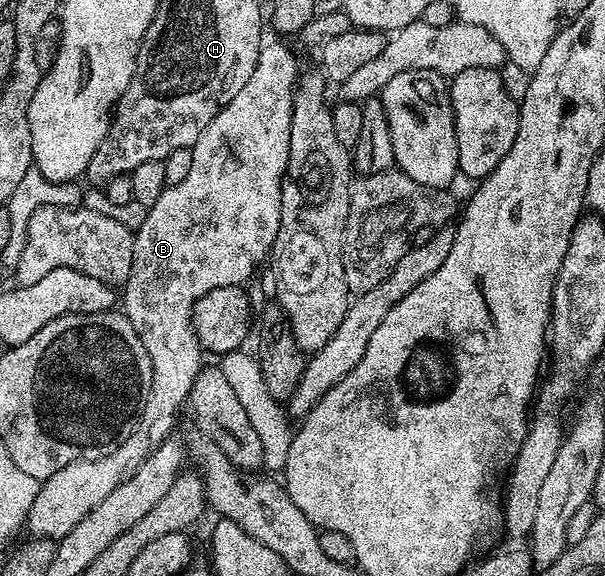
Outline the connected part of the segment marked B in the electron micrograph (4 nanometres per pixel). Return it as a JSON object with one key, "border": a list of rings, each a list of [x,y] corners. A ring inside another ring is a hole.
{"border":[[[264,43],[257,58],[257,66],[245,86],[201,130],[197,142],[189,149],[191,165],[189,174],[176,184],[168,184],[167,188],[153,202],[145,214],[145,222],[134,231],[133,266],[129,270],[129,278],[121,288],[121,311],[133,322],[133,330],[137,330],[137,338],[141,338],[141,346],[145,346],[145,354],[149,354],[151,363],[151,389],[149,398],[145,398],[145,406],[140,412],[137,423],[131,433],[122,440],[109,454],[96,460],[78,460],[53,474],[39,485],[37,498],[33,498],[33,506],[27,515],[26,531],[40,540],[62,540],[89,510],[101,506],[121,482],[133,478],[137,474],[137,466],[157,450],[164,440],[172,435],[171,427],[175,424],[175,415],[184,411],[188,403],[190,388],[197,379],[200,369],[205,364],[205,353],[199,347],[197,334],[191,325],[193,306],[197,298],[209,294],[209,290],[217,290],[221,286],[246,285],[246,280],[259,268],[259,263],[270,257],[275,246],[277,230],[281,222],[281,190],[283,175],[287,173],[289,162],[289,130],[293,122],[293,98],[295,85],[301,75],[299,60],[283,44]]]}

